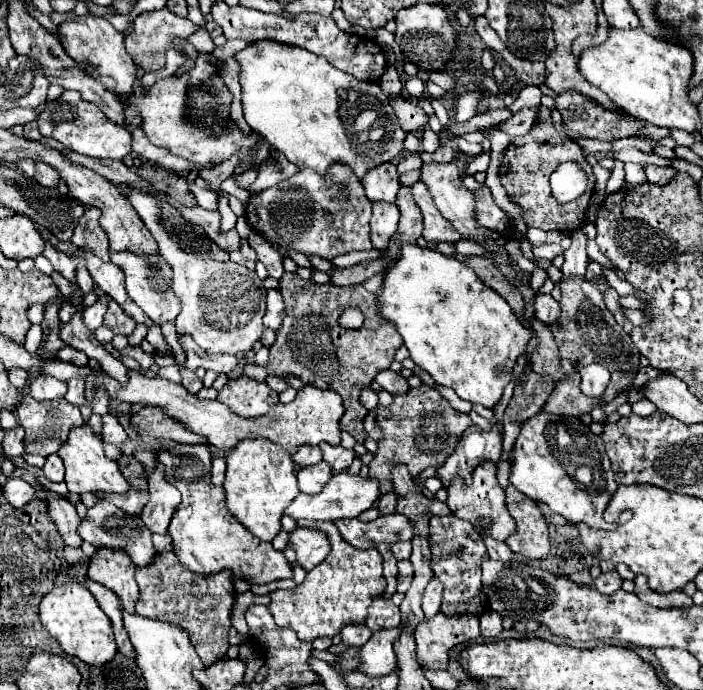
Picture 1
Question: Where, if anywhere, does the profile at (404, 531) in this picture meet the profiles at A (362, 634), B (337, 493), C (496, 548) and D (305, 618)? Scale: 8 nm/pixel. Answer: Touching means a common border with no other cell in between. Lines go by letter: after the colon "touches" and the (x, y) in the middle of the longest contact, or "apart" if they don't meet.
A: apart
B: touches (345, 519)
C: apart
D: touches (347, 541)

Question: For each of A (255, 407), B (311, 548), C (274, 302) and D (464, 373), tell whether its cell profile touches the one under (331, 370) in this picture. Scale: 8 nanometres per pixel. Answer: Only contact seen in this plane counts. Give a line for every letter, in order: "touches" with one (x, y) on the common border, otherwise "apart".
A: touches (253, 377)
B: apart
C: touches (284, 309)
D: touches (387, 321)

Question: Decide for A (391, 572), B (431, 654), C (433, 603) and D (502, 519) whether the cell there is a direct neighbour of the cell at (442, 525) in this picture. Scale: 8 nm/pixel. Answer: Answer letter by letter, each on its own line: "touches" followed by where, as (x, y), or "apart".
A: apart
B: touches (458, 614)
C: touches (442, 589)
D: touches (467, 521)

